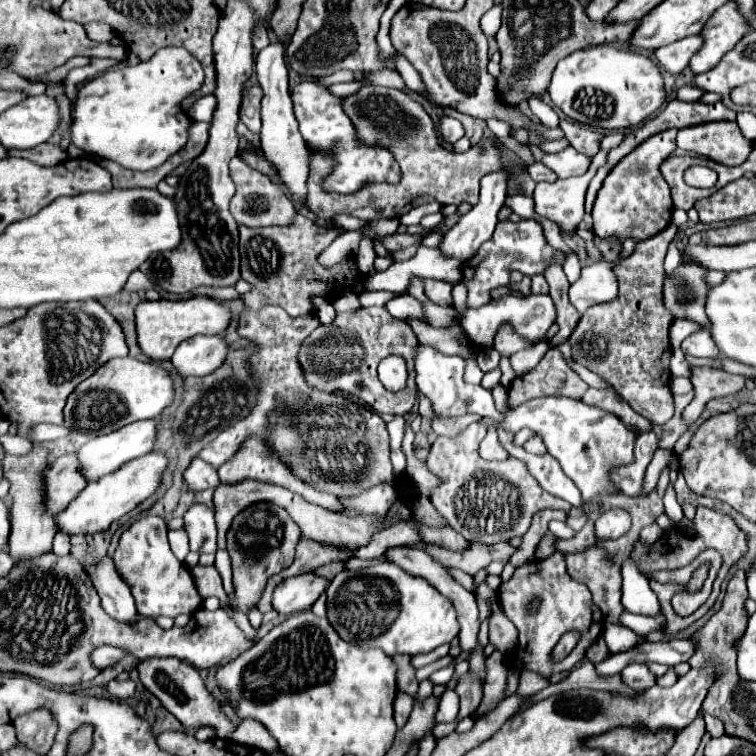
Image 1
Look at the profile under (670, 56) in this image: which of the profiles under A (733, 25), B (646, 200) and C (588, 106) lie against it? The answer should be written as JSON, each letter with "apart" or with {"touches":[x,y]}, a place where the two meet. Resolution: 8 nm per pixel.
{"A":{"touches":[698,49]},"B":"apart","C":{"touches":[658,64]}}

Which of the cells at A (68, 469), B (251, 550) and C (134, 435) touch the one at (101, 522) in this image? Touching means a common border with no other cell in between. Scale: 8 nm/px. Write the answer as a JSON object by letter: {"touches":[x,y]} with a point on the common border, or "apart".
{"A":{"touches":[72,499]},"B":"apart","C":{"touches":[120,466]}}

